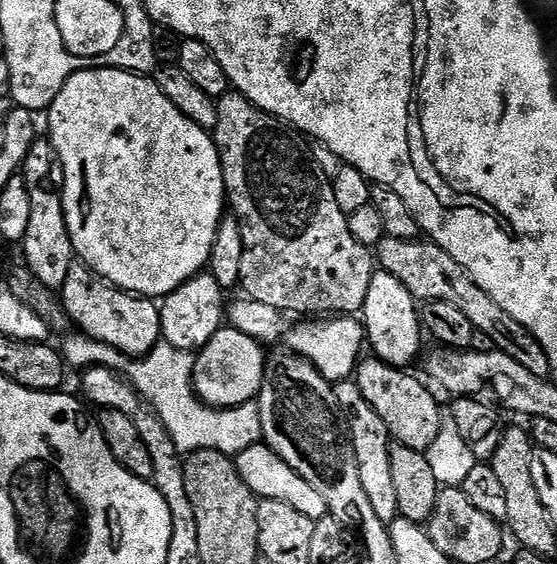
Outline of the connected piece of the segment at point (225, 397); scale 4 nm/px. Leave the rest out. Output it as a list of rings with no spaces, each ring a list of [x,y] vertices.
[[[223,326],[197,353],[192,366],[194,391],[198,399],[210,408],[237,408],[251,403],[262,391],[268,374],[266,356],[262,353],[263,345],[240,330]]]

